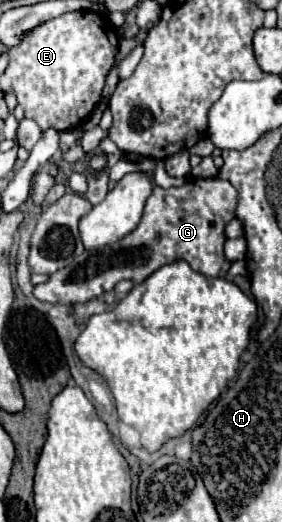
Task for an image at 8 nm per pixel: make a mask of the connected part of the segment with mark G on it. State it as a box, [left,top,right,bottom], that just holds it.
[34,178,236,304]

